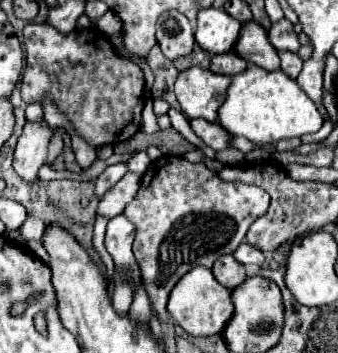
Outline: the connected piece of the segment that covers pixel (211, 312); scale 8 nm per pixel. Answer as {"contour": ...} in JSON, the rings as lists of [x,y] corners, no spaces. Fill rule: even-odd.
{"contour":[[[197,266],[189,274],[185,274],[177,282],[177,286],[171,290],[167,310],[169,310],[171,318],[183,330],[187,330],[191,336],[213,336],[213,334],[221,334],[225,330],[229,318],[233,316],[231,290],[225,288],[225,286],[221,286],[215,280],[215,276],[213,276],[213,272],[209,268]]]}

